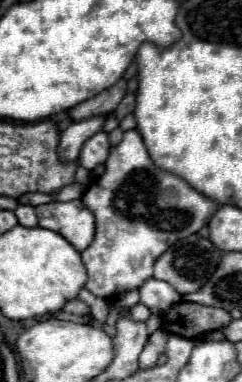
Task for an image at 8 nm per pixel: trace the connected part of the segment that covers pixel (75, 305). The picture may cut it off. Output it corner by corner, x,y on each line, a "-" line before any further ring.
75,298
75,300
69,300
69,302
63,306
63,312
77,314
77,316
83,316
87,324
93,324
93,316
91,316
91,310
89,310
89,306
87,306
83,300
79,300
79,298

